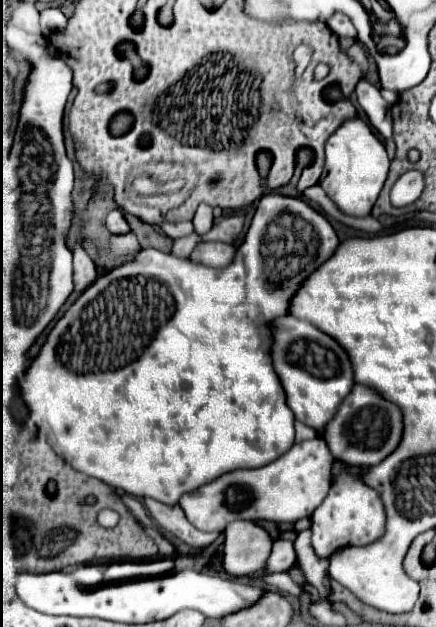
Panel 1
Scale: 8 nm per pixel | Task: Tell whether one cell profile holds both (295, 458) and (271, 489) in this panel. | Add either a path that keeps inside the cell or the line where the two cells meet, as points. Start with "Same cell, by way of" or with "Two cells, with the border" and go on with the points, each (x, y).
Same cell, by way of (288, 474)

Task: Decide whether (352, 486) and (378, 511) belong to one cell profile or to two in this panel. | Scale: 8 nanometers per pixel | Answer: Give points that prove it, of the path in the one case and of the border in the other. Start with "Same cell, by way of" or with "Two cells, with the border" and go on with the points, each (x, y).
Same cell, by way of (372, 512)

